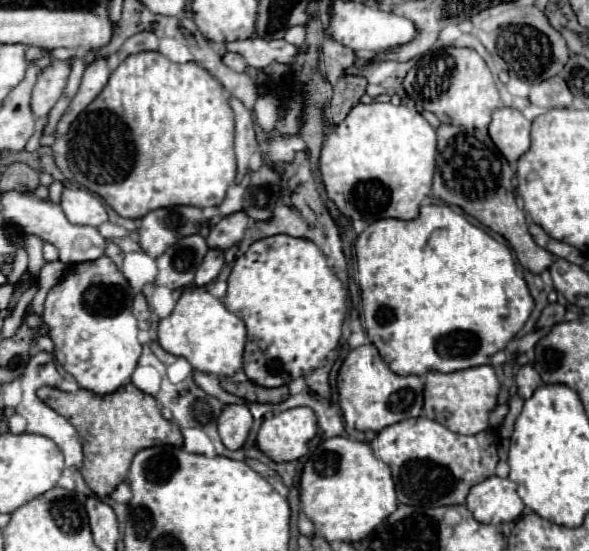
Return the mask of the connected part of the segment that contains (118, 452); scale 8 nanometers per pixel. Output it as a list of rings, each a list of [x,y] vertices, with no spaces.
[[[126,384],[116,392],[104,396],[84,388],[80,388],[78,392],[62,392],[52,386],[42,386],[38,390],[38,396],[78,430],[84,446],[82,476],[88,488],[96,492],[98,498],[110,496],[114,488],[126,480],[130,462],[134,454],[142,448],[150,448],[154,444],[182,446],[182,434],[178,424],[164,420],[158,410],[156,398],[134,388],[134,384]]]

